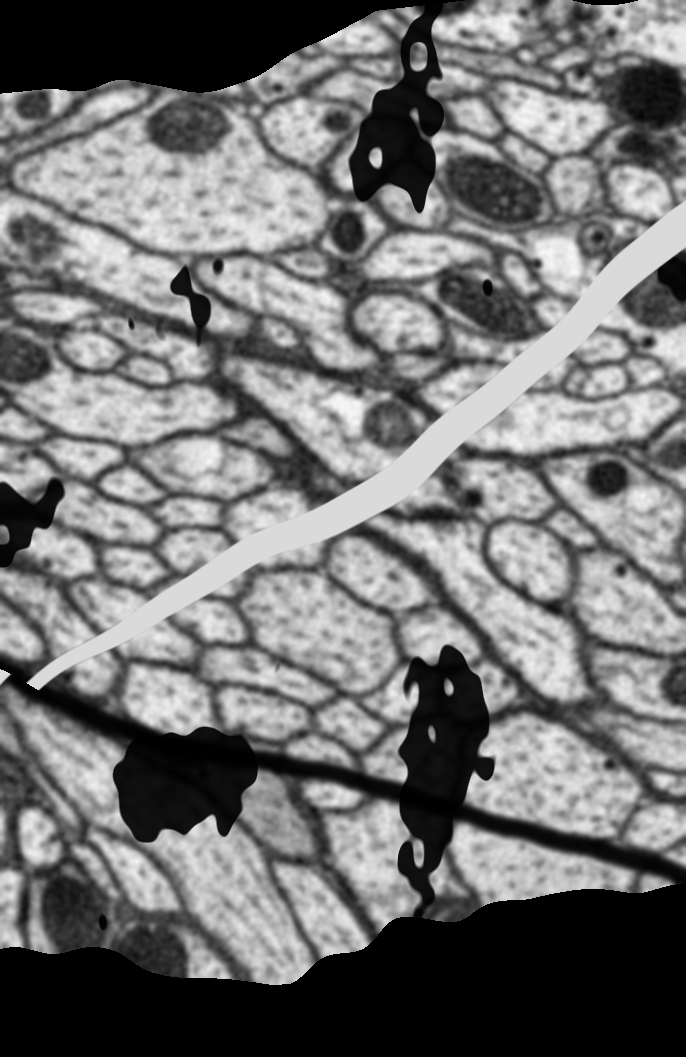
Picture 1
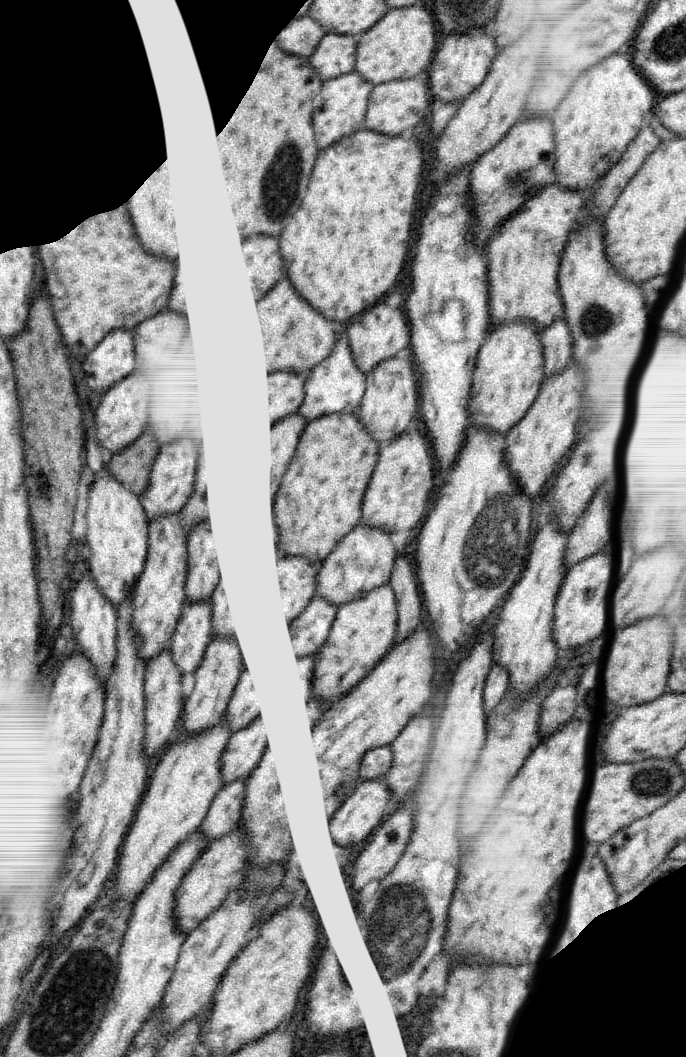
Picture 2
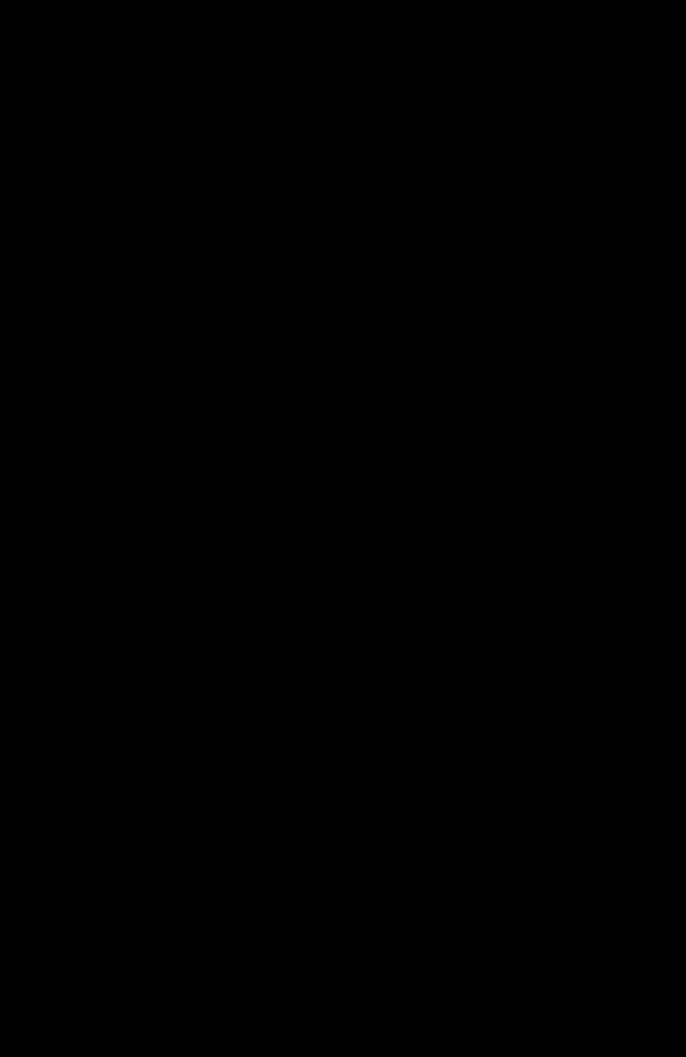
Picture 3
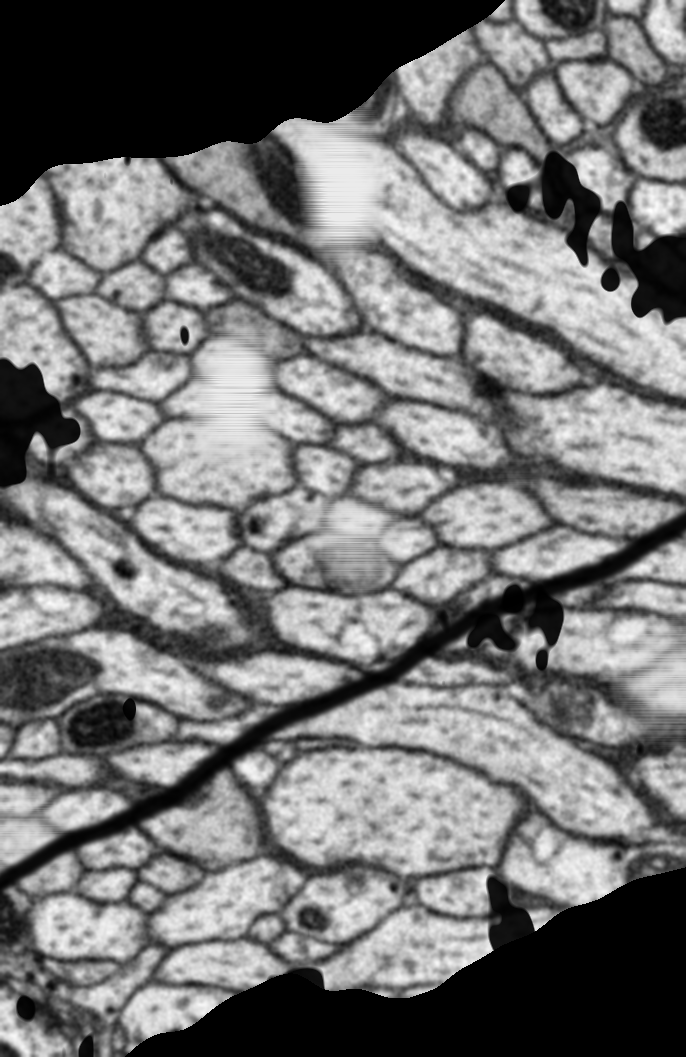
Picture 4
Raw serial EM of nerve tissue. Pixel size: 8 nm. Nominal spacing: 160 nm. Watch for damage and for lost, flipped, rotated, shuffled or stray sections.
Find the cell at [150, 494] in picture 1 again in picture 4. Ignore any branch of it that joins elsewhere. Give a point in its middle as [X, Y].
[406, 539]

